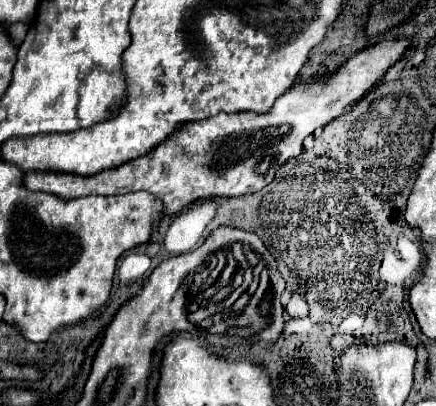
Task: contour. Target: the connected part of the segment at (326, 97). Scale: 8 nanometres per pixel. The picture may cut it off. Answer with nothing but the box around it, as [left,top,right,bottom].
[25,38,413,214]

